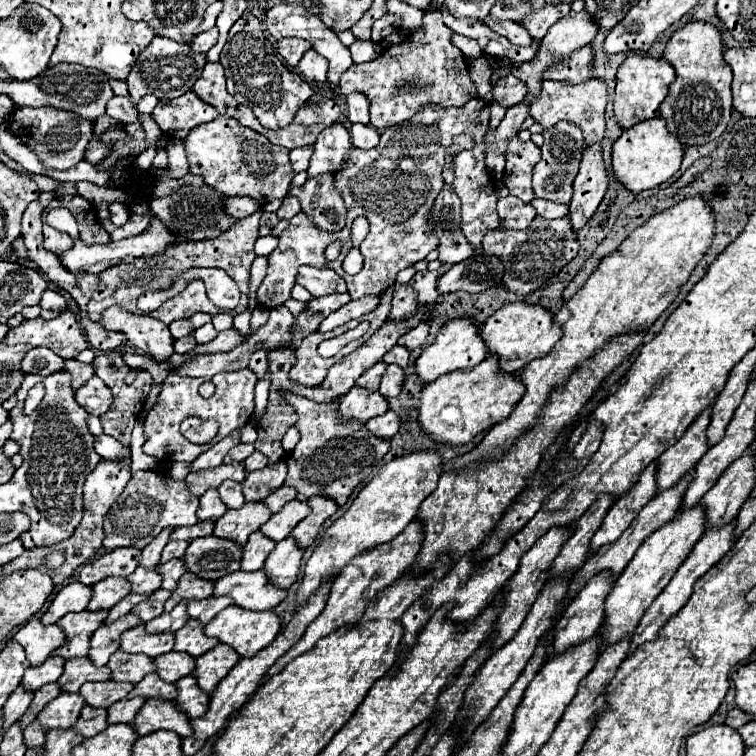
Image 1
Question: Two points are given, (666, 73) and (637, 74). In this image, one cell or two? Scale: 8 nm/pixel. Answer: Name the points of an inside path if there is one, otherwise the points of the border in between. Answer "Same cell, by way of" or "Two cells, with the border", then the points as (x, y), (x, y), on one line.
Same cell, by way of (651, 72)

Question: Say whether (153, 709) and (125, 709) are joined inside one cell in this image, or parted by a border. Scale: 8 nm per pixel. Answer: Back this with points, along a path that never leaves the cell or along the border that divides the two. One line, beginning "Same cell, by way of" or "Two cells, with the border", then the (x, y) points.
Two cells, with the border (130, 724), (133, 722), (135, 715), (139, 712), (139, 709), (146, 703), (146, 700)

